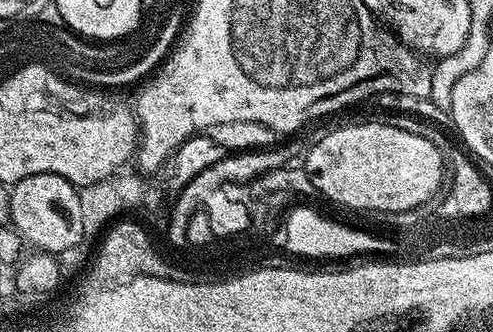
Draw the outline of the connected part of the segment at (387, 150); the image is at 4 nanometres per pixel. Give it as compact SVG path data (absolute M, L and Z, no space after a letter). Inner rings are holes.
M380 120L331 130L310 149L308 146L303 157L303 168L309 173L318 194L322 193L327 200L346 205L349 209L369 209L370 214L419 207L424 200L437 193L442 174L441 153L433 143L419 135L411 135L411 131L399 131L399 127L387 126Z

